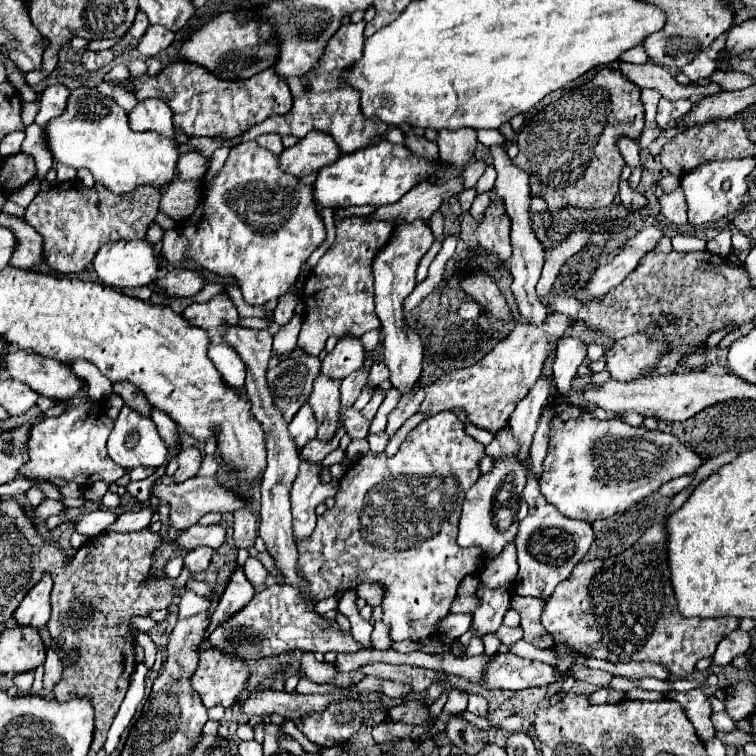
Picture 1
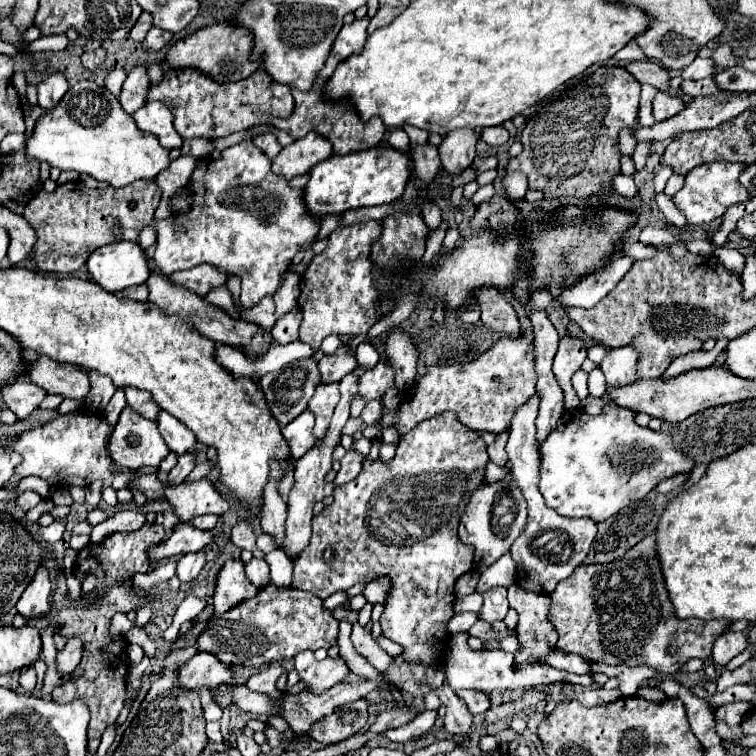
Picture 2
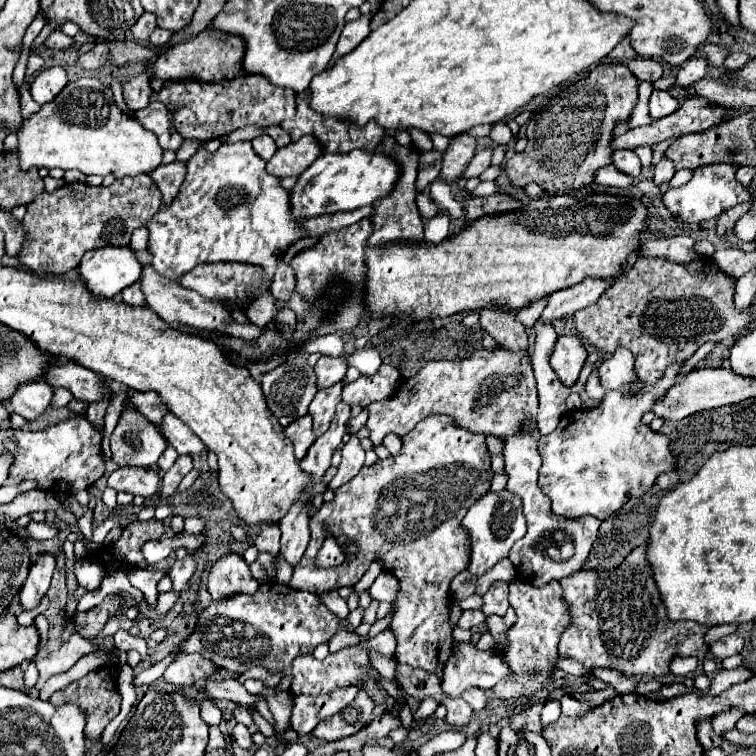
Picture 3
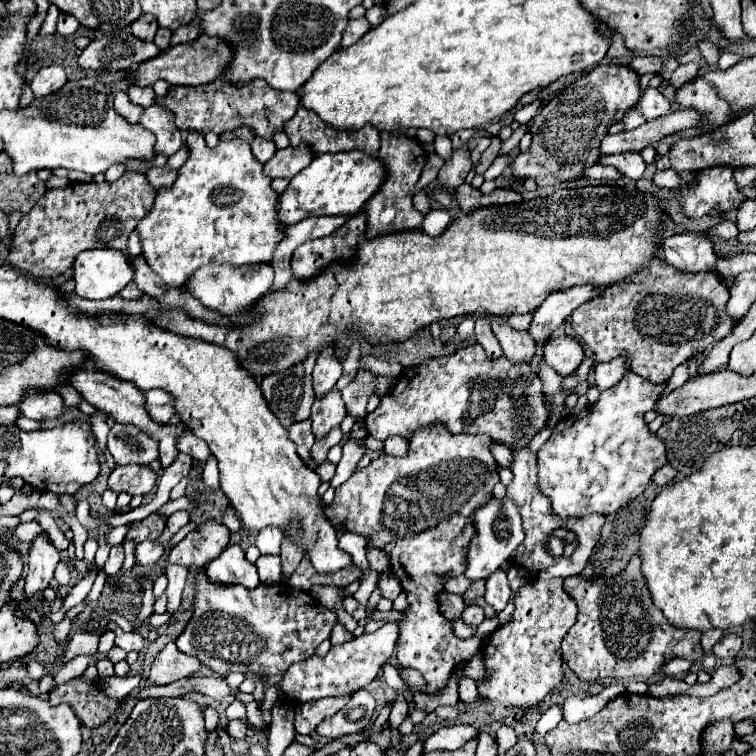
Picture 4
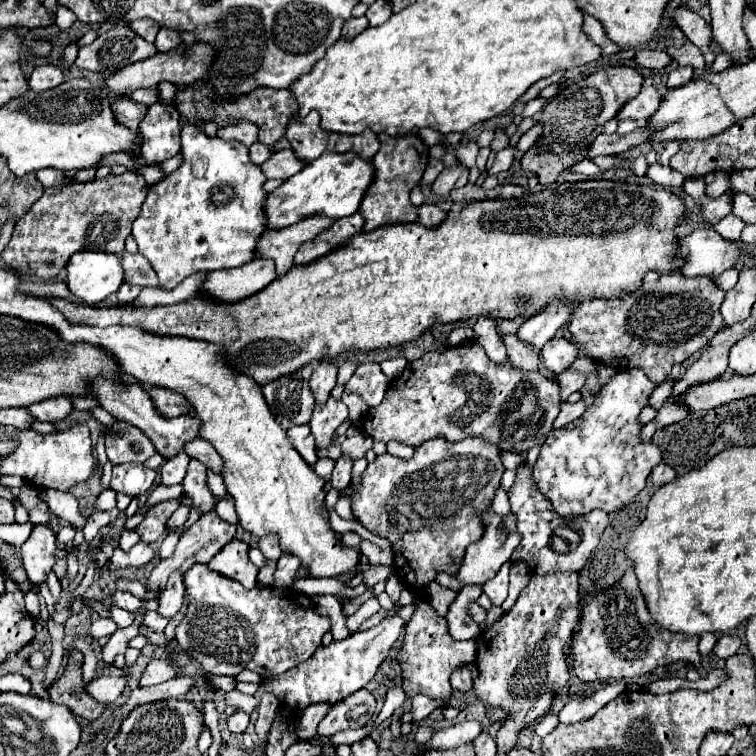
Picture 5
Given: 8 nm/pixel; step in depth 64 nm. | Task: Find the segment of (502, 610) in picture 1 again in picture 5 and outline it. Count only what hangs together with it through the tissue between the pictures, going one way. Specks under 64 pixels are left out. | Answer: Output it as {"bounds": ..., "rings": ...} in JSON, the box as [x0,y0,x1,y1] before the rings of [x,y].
{"bounds":[484,562,510,606],"rings":[[[510,562],[504,564],[504,568],[500,568],[500,572],[492,580],[488,580],[488,584],[484,584],[484,594],[492,600],[494,606],[502,606],[508,596],[508,568]]]}

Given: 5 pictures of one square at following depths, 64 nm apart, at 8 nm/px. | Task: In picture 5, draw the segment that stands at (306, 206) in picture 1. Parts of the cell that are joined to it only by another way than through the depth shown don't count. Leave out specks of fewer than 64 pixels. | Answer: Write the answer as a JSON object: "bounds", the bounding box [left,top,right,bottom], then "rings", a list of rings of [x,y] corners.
{"bounds":[132,126,268,290],"rings":[[[182,126],[182,166],[168,174],[160,184],[152,186],[140,216],[132,226],[138,252],[144,254],[160,278],[160,288],[174,290],[186,276],[200,270],[234,268],[256,258],[258,238],[268,230],[264,202],[268,192],[262,188],[266,178],[260,166],[248,156],[248,148],[238,140],[208,138],[198,126]]]}

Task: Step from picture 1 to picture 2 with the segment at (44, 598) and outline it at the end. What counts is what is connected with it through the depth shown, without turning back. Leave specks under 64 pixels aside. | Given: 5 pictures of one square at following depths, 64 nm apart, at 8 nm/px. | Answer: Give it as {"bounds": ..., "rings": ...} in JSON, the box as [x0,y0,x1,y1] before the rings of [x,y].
{"bounds":[16,566,52,620],"rings":[[[42,566],[32,584],[24,590],[22,598],[16,604],[16,610],[20,616],[24,616],[26,620],[36,620],[36,618],[44,618],[50,612],[50,592],[52,592],[52,584],[50,584],[50,576],[48,570]]]}

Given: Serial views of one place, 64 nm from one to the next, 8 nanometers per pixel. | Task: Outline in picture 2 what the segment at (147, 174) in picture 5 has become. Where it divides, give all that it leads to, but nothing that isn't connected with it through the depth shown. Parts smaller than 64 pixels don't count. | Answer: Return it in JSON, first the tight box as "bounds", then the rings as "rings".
{"bounds":[154,154,198,220],"rings":[[[182,154],[180,158],[176,158],[168,166],[168,170],[162,172],[162,176],[156,178],[156,182],[162,190],[162,202],[160,202],[160,206],[156,210],[156,216],[154,216],[156,220],[162,220],[162,218],[167,218],[172,214],[170,212],[170,198],[178,188],[188,184],[192,172],[196,170],[196,164],[198,164],[198,158],[194,158],[190,154]]]}

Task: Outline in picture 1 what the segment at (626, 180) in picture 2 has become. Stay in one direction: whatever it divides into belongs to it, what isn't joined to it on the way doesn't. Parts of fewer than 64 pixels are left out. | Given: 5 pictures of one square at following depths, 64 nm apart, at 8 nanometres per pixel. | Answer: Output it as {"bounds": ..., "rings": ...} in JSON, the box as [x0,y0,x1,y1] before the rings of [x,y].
{"bounds":[620,182,648,212],"rings":[[[622,182],[620,184],[620,198],[622,198],[622,204],[628,212],[636,212],[640,208],[644,208],[648,204],[648,200],[638,192],[638,190],[632,190],[628,186],[628,182]]]}

